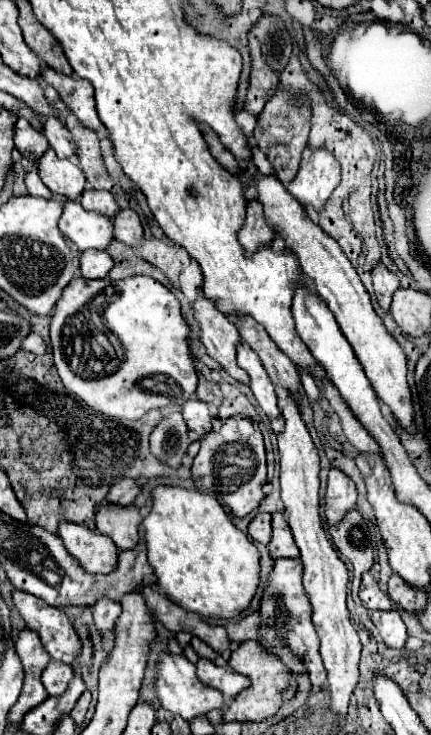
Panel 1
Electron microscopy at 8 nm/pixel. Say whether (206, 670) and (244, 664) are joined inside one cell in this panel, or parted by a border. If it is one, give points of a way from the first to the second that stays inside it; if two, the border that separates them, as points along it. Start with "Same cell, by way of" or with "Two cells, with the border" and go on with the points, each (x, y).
Two cells, with the border (227, 666), (232, 671), (248, 677), (251, 683), (249, 687), (242, 689), (236, 697), (230, 700)

